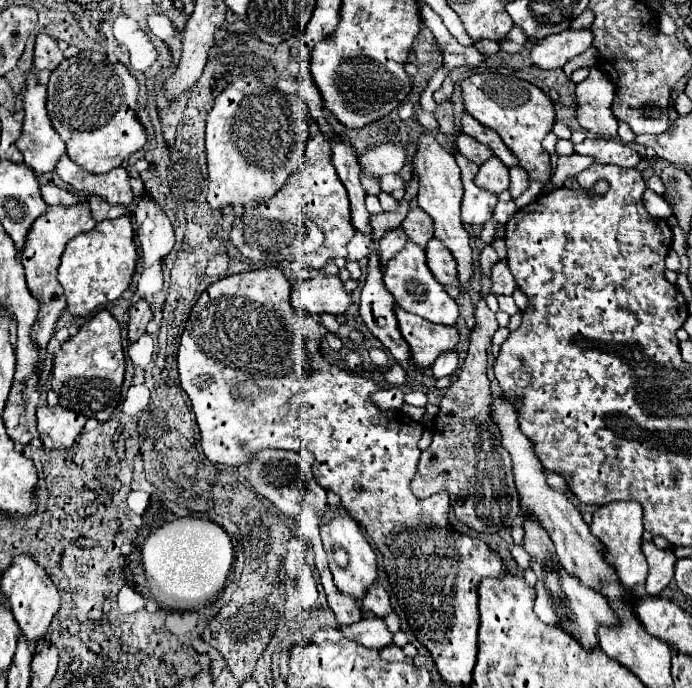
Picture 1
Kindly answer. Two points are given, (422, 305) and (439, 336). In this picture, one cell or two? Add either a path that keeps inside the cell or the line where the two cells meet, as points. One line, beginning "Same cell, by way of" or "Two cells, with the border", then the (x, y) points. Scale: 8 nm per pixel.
Two cells, with the border (395, 307), (403, 308), (412, 314), (417, 314), (422, 318), (426, 318), (426, 320), (444, 325), (445, 327), (456, 327)

